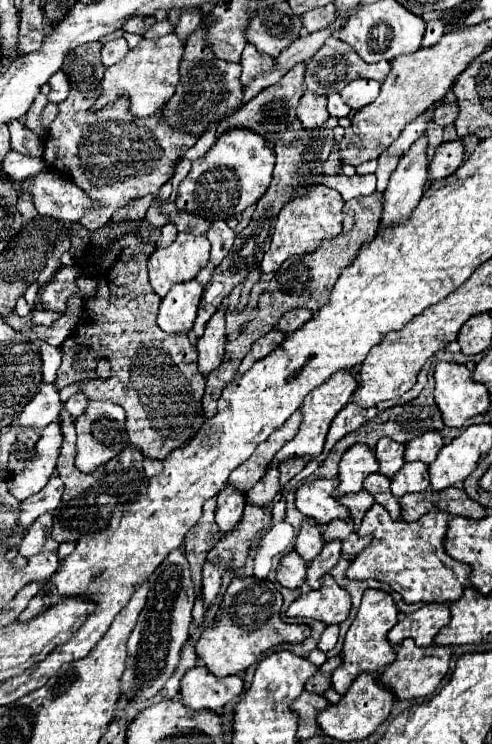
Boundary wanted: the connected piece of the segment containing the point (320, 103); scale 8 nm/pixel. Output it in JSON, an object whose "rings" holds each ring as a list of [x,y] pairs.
{"rings":[[[305,92],[299,108],[297,108],[297,116],[303,122],[305,128],[317,128],[323,126],[329,120],[329,112],[327,112],[327,96],[319,96],[319,94],[311,94]]]}

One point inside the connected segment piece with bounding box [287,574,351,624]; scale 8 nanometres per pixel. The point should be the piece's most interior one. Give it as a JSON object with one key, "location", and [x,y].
{"location":[331,604]}

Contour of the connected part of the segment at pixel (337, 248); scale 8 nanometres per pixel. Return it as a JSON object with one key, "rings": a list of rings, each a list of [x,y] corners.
{"rings":[[[373,192],[371,196],[363,196],[363,198],[353,198],[349,202],[345,202],[343,206],[343,230],[339,236],[325,240],[315,252],[305,254],[305,256],[293,256],[289,260],[285,260],[281,264],[281,268],[275,272],[275,276],[271,278],[267,290],[259,296],[259,304],[257,304],[257,314],[251,322],[247,322],[239,336],[233,342],[227,342],[225,346],[225,358],[221,362],[221,366],[217,370],[213,370],[207,378],[205,378],[205,394],[203,394],[203,412],[207,418],[217,414],[217,400],[223,392],[223,388],[233,380],[237,366],[241,364],[241,360],[245,358],[245,354],[251,350],[253,342],[261,336],[265,336],[269,330],[273,330],[279,322],[279,318],[293,310],[293,308],[307,308],[311,312],[317,312],[319,308],[323,308],[329,302],[329,294],[337,282],[337,278],[341,276],[341,272],[357,258],[361,246],[373,238],[379,228],[379,216],[381,216],[381,204],[383,204],[383,194],[381,192]]]}

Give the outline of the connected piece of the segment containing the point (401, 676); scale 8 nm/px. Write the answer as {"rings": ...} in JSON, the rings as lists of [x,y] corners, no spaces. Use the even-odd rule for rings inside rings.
{"rings":[[[413,638],[403,640],[397,646],[397,658],[395,662],[379,676],[379,682],[389,686],[397,700],[413,700],[413,698],[421,698],[427,694],[433,694],[435,688],[439,686],[439,682],[443,680],[443,676],[449,670],[449,662],[451,662],[451,648],[449,646],[429,646],[429,648],[419,648]]]}

